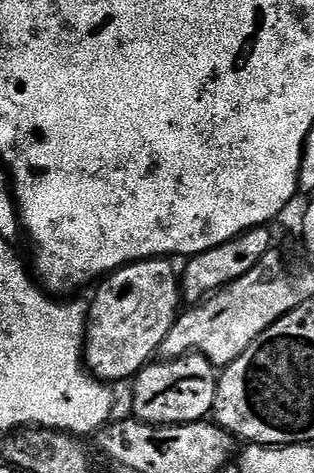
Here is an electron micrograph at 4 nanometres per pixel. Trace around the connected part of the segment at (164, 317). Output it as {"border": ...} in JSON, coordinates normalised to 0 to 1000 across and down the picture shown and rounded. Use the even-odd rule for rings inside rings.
{"border":[[[465,545],[455,554],[385,562],[322,590],[325,607],[315,609],[299,641],[283,641],[280,647],[268,725],[274,778],[315,808],[366,812],[363,808],[389,808],[398,799],[424,801],[513,742],[522,710],[535,710],[583,645],[573,579],[564,569],[554,573],[548,556],[525,545]]]}

